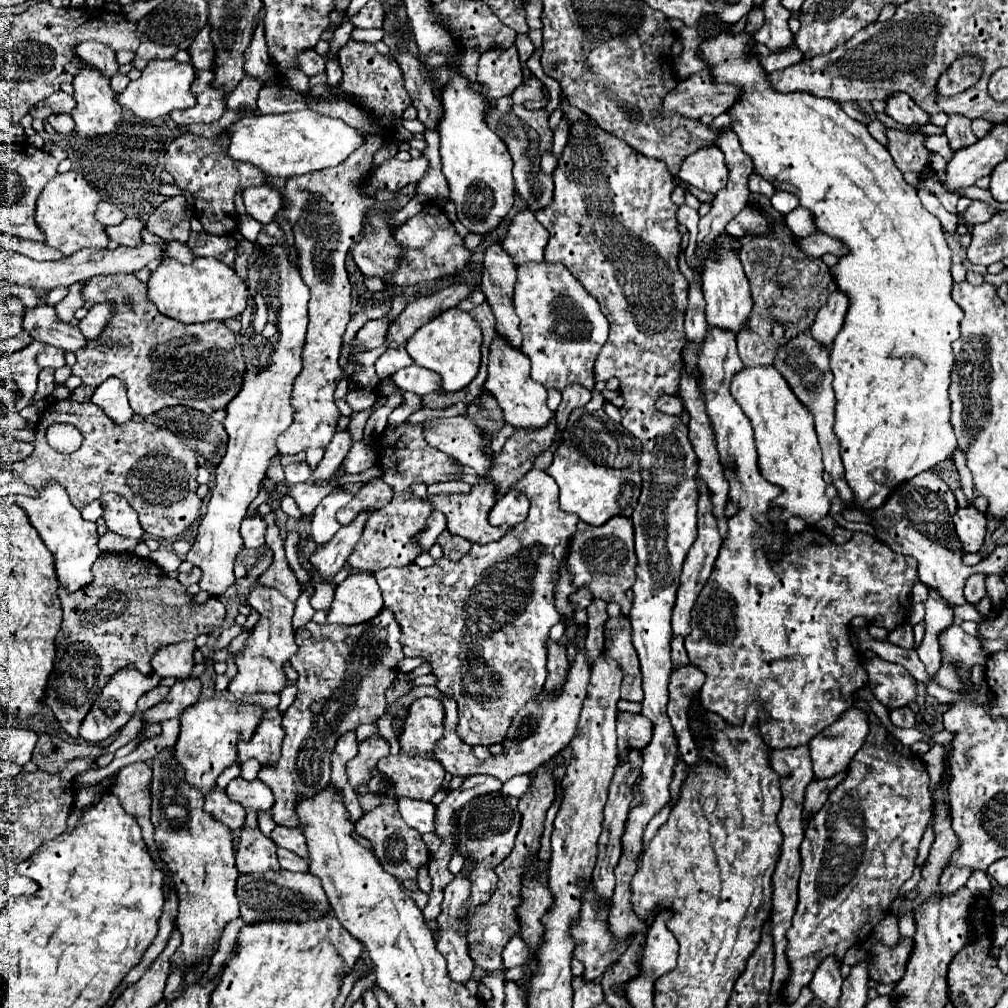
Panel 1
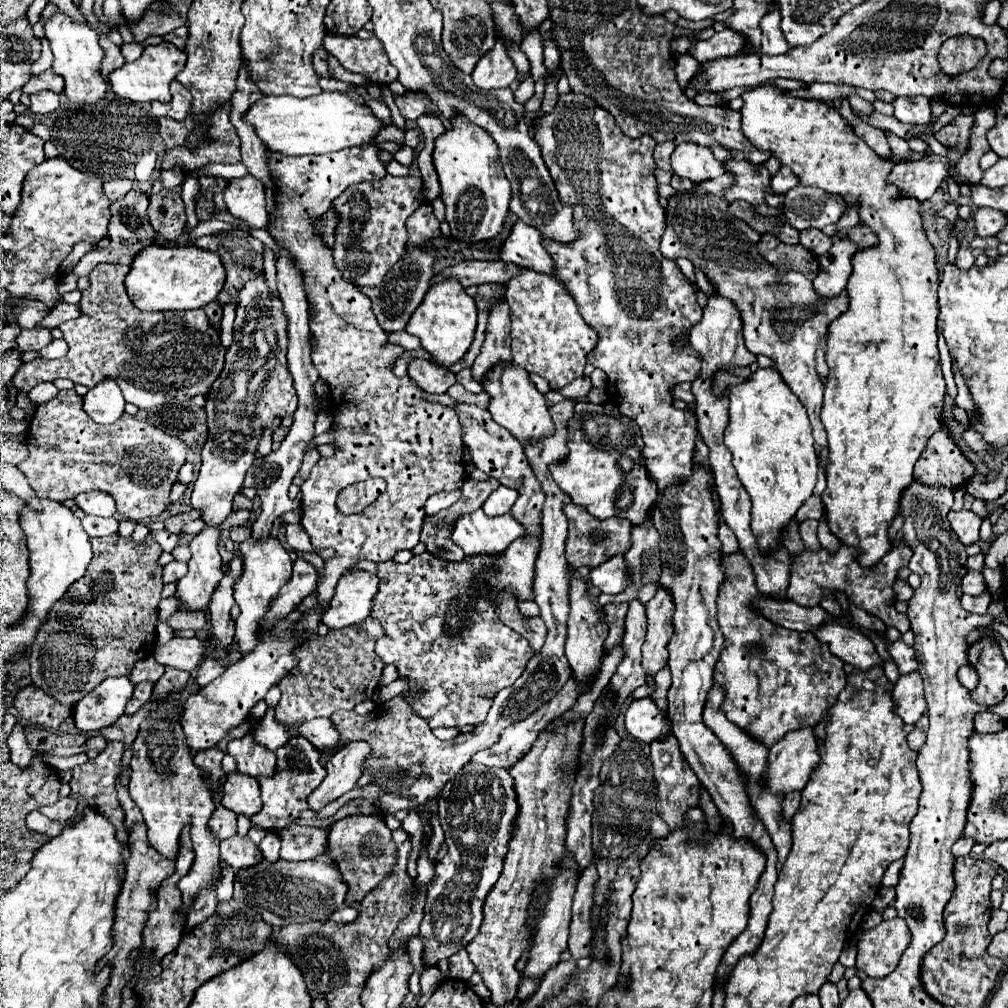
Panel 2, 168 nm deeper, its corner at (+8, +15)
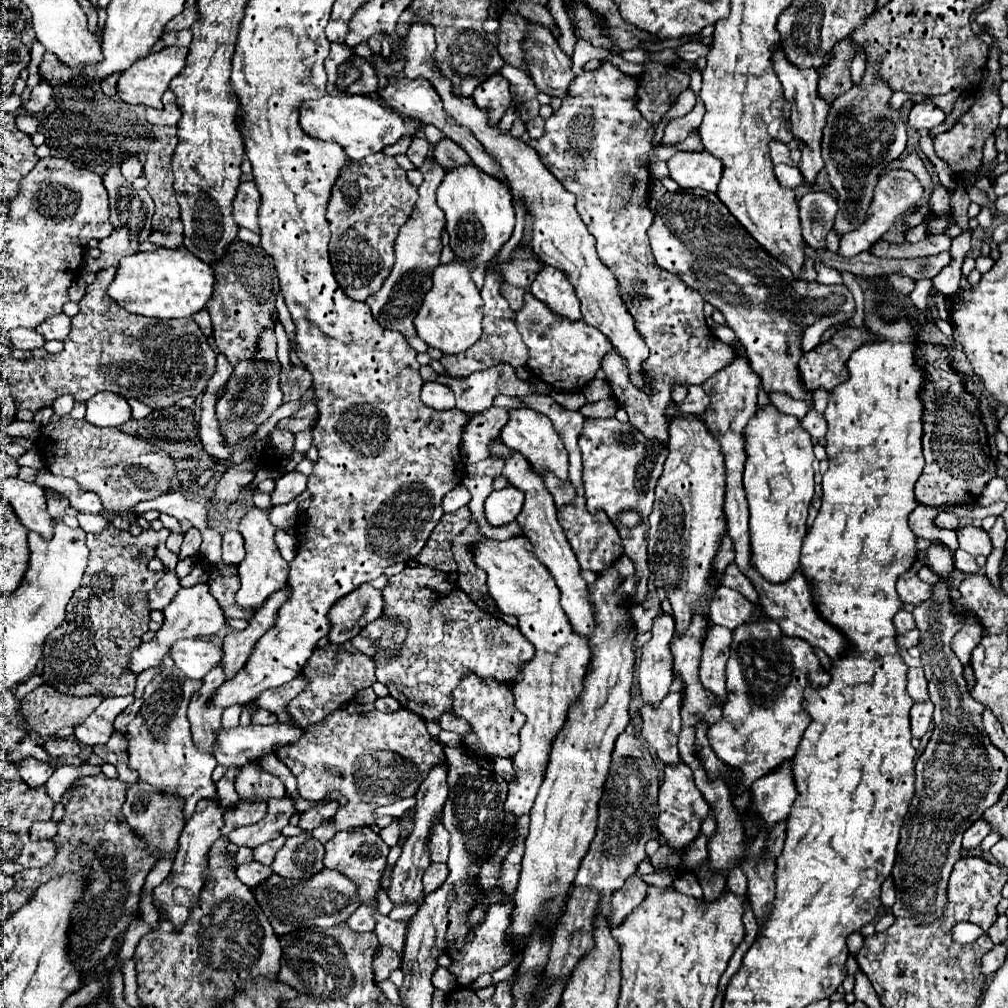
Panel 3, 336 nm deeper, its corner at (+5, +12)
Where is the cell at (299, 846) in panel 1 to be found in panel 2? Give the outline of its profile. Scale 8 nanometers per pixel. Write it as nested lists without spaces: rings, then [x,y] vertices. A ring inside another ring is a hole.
[[[290,824],[280,830],[280,858],[284,860],[312,860],[326,852],[328,832],[316,826]]]

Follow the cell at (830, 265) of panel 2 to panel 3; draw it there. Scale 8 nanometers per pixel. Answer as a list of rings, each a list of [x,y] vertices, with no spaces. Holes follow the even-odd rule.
[[[905,169],[887,171],[875,187],[875,197],[873,197],[873,203],[867,211],[867,223],[863,223],[863,227],[859,227],[859,229],[855,229],[855,231],[841,237],[839,255],[841,257],[855,257],[861,251],[869,251],[875,245],[875,241],[879,241],[881,235],[895,223],[895,219],[899,215],[911,211],[913,207],[917,207],[921,199],[923,199],[923,187],[911,171],[905,171]]]

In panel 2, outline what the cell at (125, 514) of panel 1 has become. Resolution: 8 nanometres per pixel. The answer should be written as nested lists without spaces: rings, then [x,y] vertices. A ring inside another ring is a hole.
[[[90,490],[90,492],[84,492],[76,498],[76,504],[86,512],[86,514],[94,514],[94,516],[104,516],[104,518],[110,518],[114,516],[118,510],[116,510],[116,500],[106,494],[106,492],[98,492],[98,490]]]

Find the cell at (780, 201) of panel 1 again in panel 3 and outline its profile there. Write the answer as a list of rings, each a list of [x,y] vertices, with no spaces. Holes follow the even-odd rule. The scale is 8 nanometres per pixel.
[[[775,165],[775,177],[779,179],[779,183],[787,189],[797,189],[803,185],[803,177],[799,175],[797,167],[787,167],[787,165]]]

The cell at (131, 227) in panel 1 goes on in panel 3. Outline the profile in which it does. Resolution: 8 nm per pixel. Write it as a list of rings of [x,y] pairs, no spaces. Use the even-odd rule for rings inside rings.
[[[113,163],[107,173],[103,175],[103,185],[109,193],[109,205],[111,205],[111,223],[113,223],[113,233],[107,239],[101,239],[99,243],[99,251],[101,257],[93,259],[84,256],[84,265],[82,272],[97,273],[109,267],[117,267],[119,259],[125,255],[133,255],[137,253],[137,247],[141,241],[145,241],[151,235],[151,217],[153,217],[153,201],[149,197],[149,193],[145,193],[145,197],[135,195],[131,183],[127,183],[121,175],[121,163]]]

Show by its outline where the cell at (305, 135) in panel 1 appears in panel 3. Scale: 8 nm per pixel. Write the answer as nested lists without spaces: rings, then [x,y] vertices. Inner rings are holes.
[[[323,95],[321,99],[307,101],[301,107],[301,129],[321,141],[335,141],[343,147],[347,157],[351,159],[363,159],[367,155],[383,151],[387,145],[397,143],[401,137],[415,137],[421,121],[411,117],[401,117],[395,111],[385,109],[377,99],[363,97],[363,95],[345,95],[345,97],[333,97]]]

